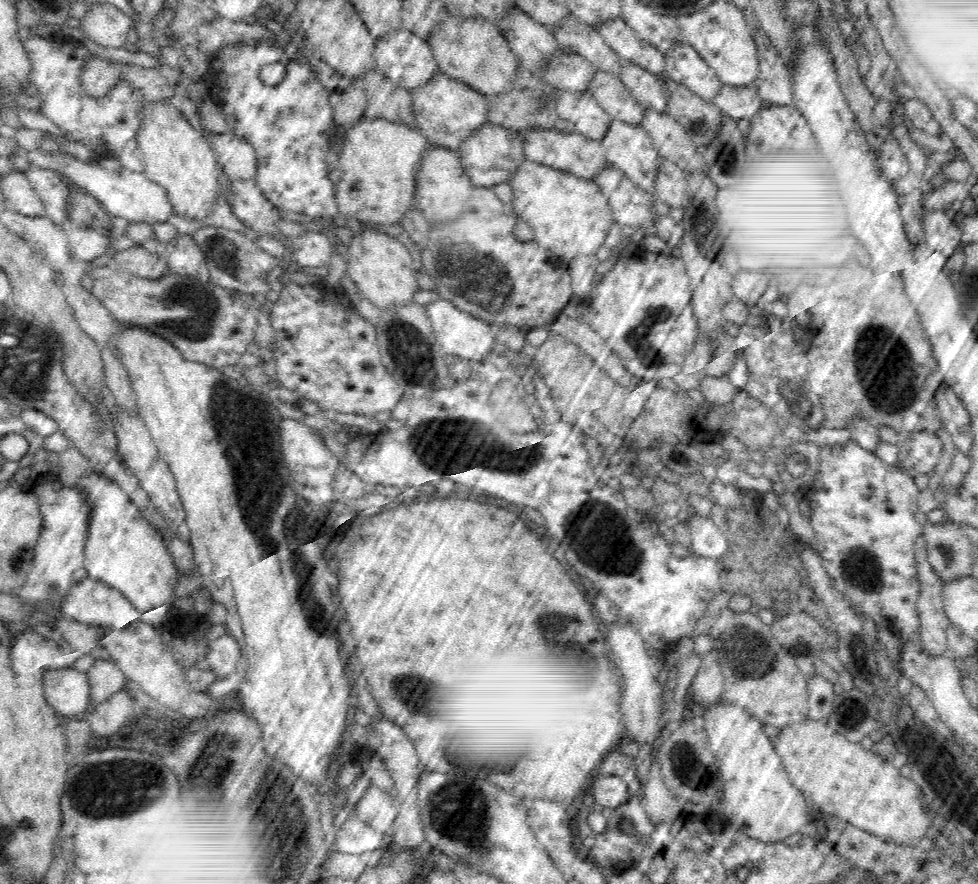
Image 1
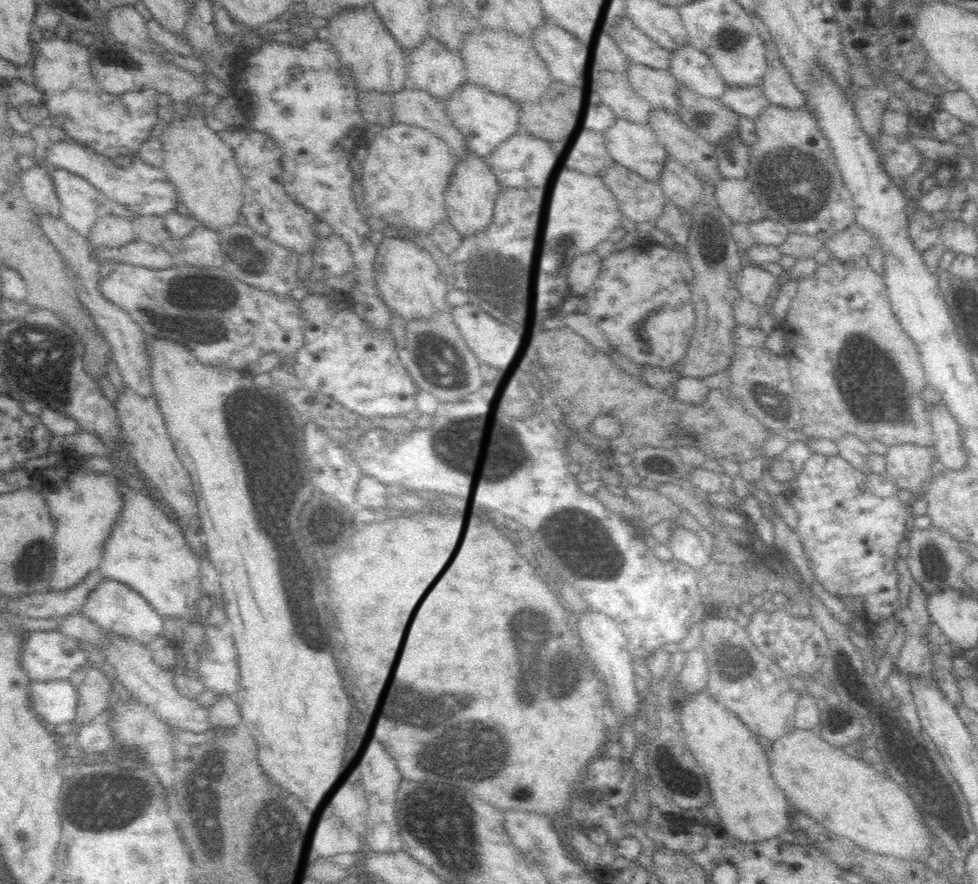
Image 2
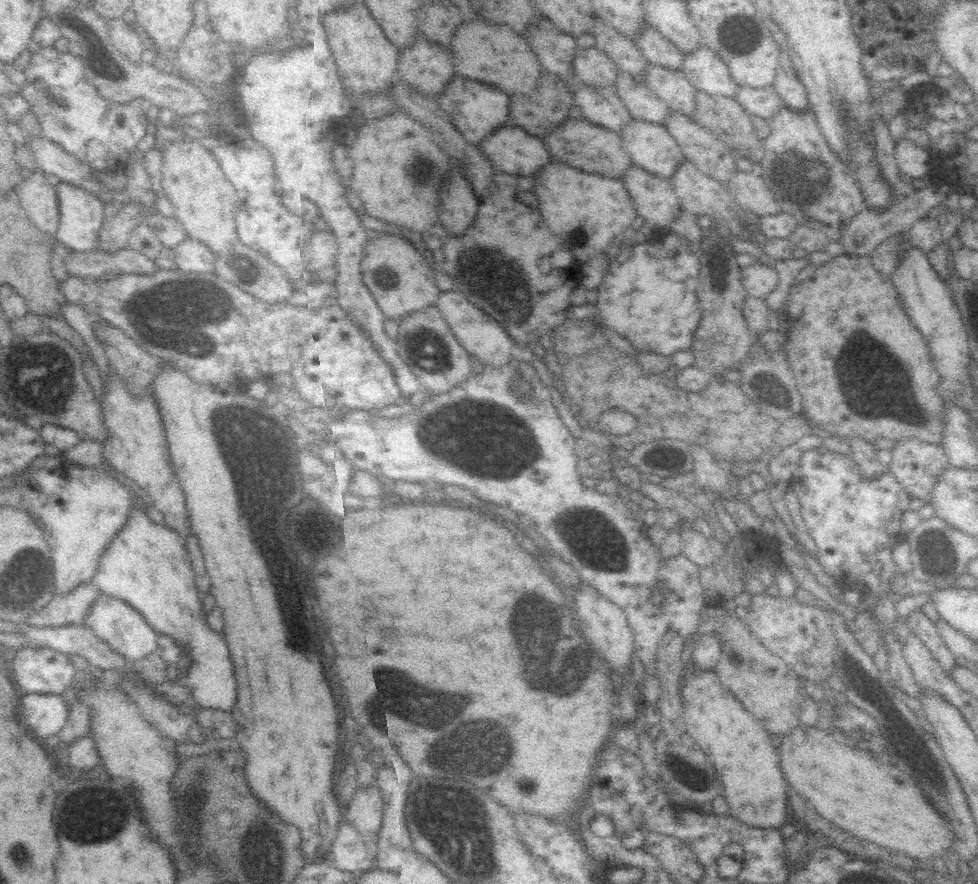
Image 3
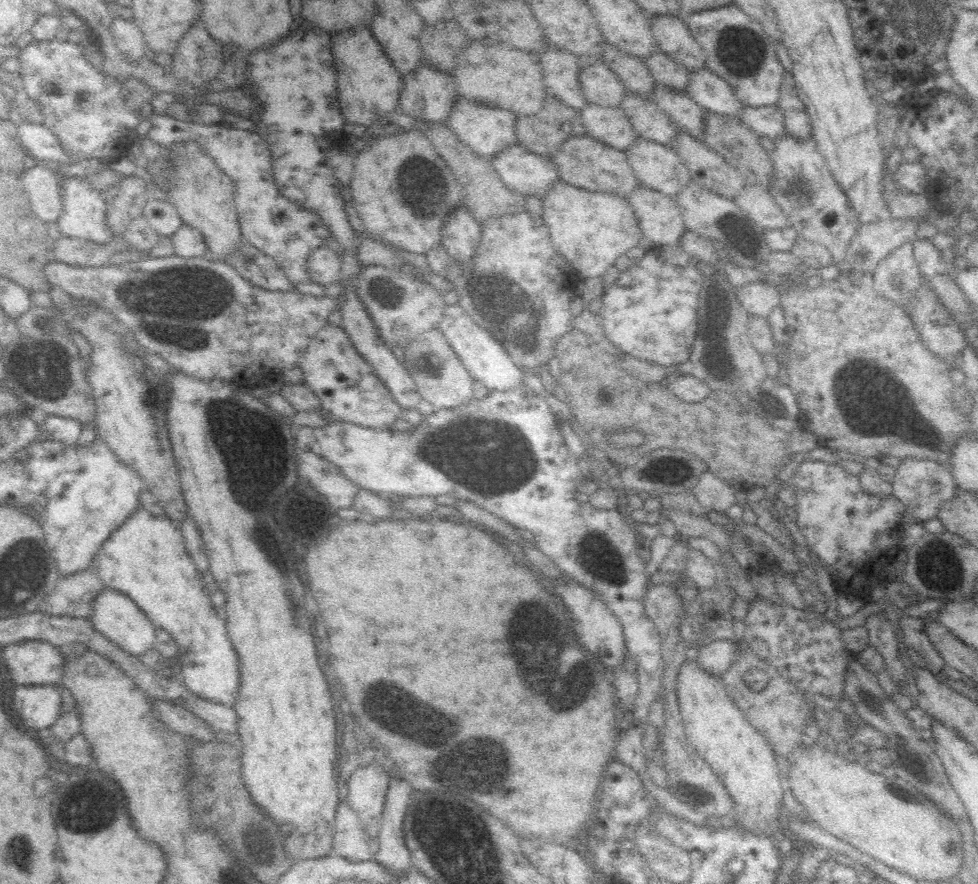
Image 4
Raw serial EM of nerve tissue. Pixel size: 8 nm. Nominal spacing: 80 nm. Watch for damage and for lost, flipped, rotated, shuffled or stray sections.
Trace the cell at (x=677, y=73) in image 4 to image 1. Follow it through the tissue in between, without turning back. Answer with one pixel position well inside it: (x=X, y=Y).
(x=620, y=37)

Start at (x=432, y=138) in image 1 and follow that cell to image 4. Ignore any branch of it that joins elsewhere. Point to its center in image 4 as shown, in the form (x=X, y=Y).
(x=485, y=130)

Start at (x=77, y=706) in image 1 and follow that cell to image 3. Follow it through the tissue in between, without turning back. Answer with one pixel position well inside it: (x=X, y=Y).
(x=45, y=715)

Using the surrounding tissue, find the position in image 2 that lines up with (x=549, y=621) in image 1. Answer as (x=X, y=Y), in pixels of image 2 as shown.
(x=528, y=624)

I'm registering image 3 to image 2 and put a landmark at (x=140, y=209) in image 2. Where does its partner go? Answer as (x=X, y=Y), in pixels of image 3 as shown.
(x=136, y=219)

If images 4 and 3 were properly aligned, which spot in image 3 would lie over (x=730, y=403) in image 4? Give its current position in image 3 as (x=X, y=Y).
(x=729, y=391)

